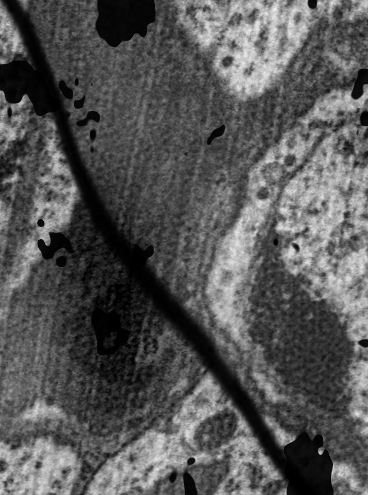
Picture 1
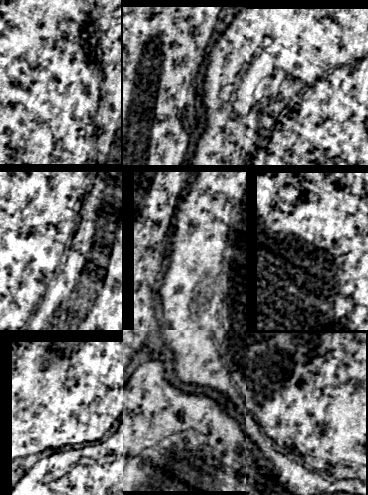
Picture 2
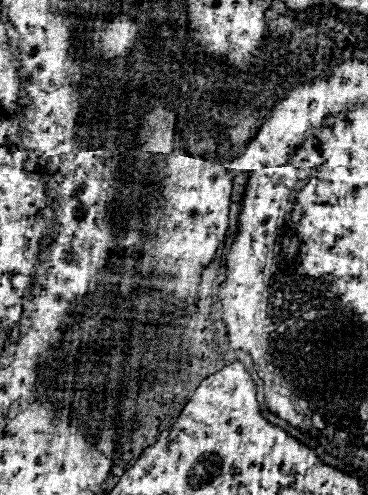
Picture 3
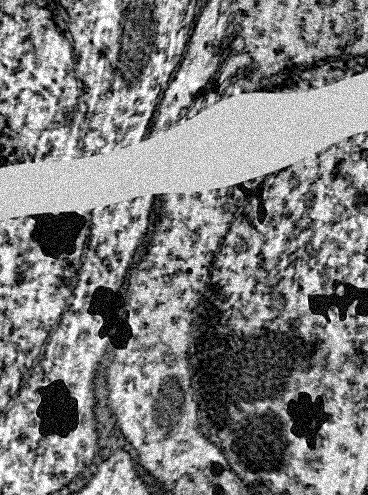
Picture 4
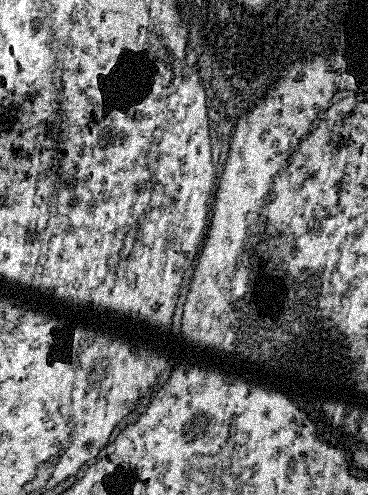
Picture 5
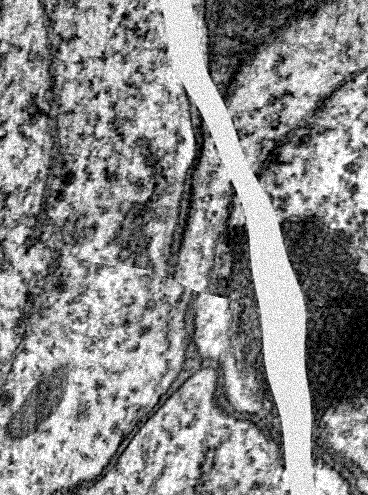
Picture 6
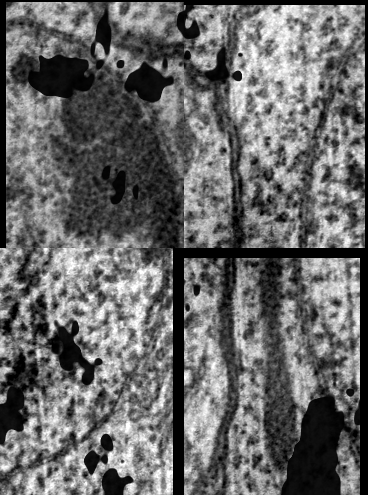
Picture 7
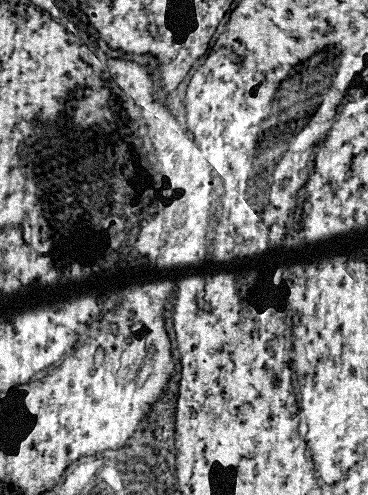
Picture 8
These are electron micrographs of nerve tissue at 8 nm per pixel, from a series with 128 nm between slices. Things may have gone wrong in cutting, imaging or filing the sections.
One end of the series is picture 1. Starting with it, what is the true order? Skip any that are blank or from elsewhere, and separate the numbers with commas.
1, 3, 5, 6, 8, 2, 7, 4

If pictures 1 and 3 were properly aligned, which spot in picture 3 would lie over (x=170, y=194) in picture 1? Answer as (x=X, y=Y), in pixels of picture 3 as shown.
(x=196, y=204)

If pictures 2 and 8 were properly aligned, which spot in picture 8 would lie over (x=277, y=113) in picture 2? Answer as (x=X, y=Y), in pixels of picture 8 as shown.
(x=105, y=325)

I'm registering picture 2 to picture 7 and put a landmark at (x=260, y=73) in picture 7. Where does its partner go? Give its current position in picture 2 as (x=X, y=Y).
(x=101, y=370)

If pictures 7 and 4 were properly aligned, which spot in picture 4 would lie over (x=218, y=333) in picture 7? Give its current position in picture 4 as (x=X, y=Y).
(x=178, y=211)

